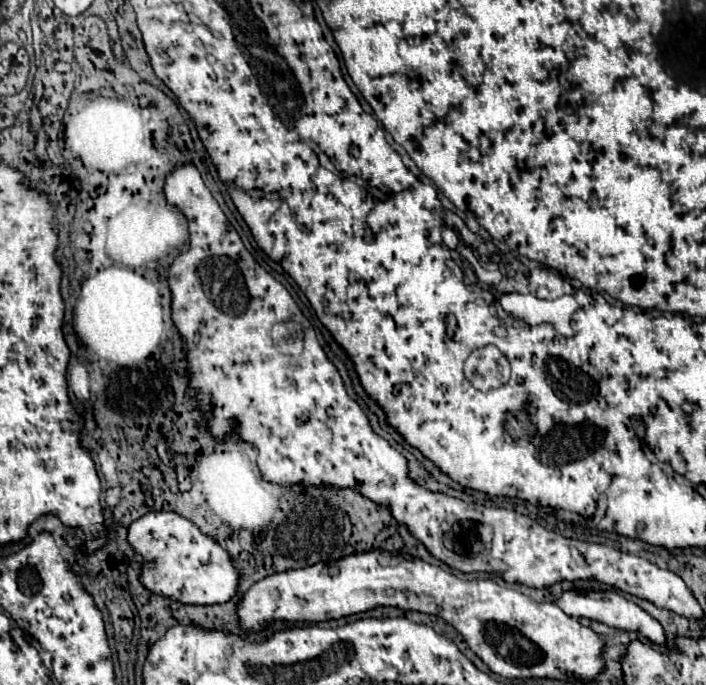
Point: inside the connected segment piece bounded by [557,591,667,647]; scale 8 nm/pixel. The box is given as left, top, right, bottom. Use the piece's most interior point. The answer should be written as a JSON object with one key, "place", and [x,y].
{"place":[608,607]}

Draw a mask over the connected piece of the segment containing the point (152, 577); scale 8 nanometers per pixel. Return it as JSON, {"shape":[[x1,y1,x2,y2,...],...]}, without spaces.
{"shape":[[145,513,129,525,127,541,143,559,139,581,151,593,185,605,215,605,225,603,235,595,239,575,231,565,229,553,181,515]]}

